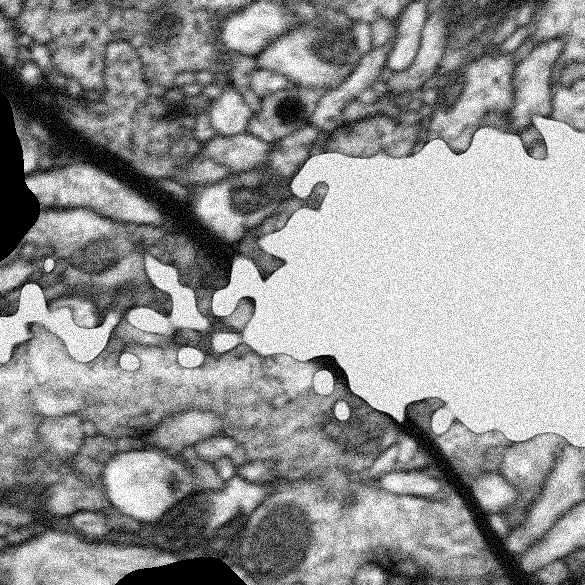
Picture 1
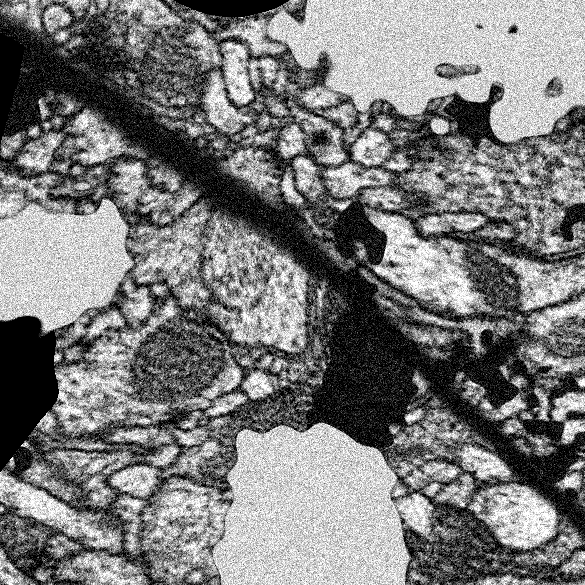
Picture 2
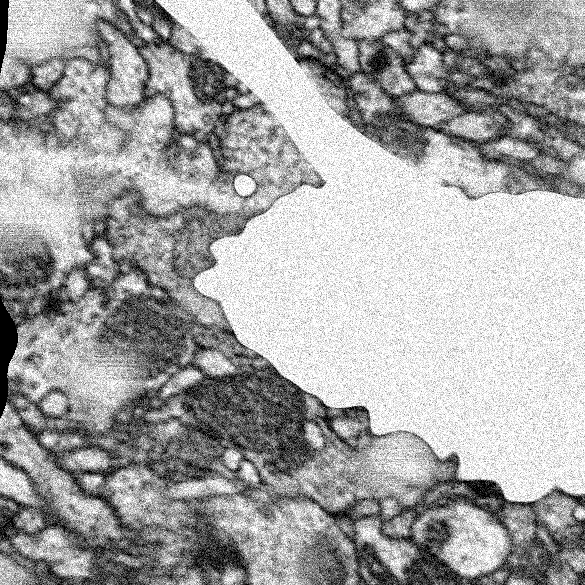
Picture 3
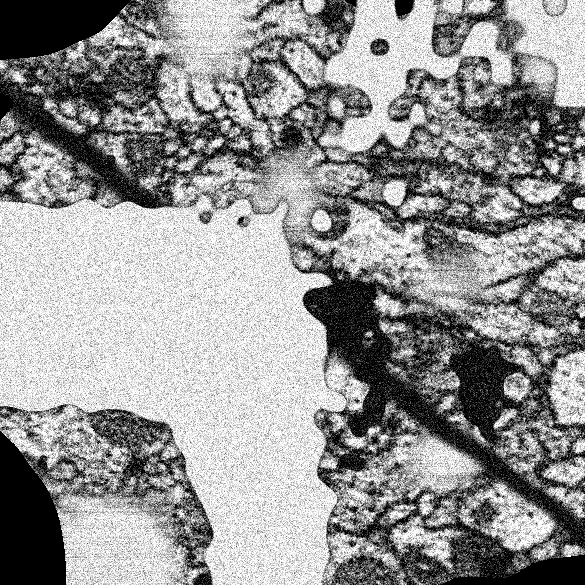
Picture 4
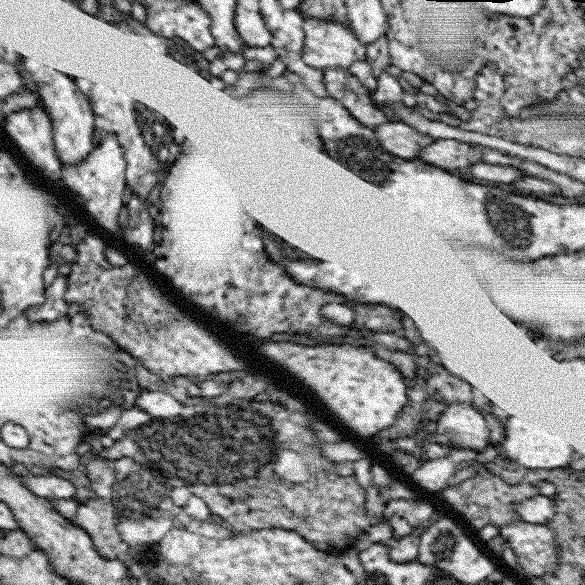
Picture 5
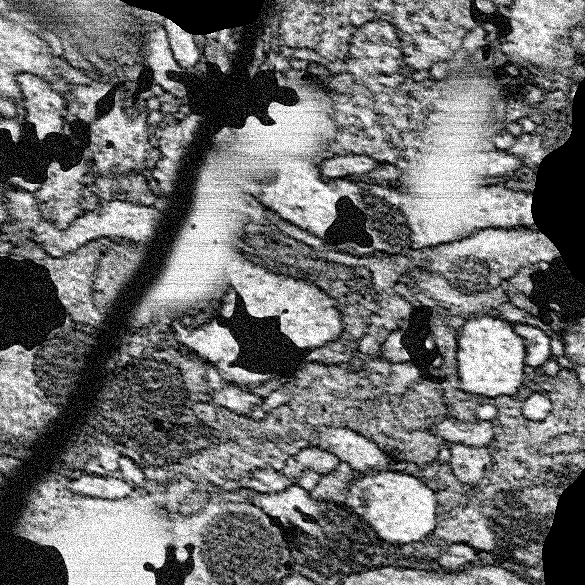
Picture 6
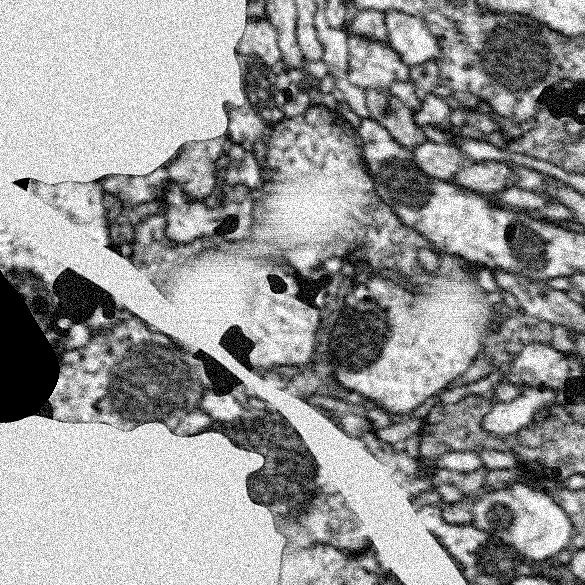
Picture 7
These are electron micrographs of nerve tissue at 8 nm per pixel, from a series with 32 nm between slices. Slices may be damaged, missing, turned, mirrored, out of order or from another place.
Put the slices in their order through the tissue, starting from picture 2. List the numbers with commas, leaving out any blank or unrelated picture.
2, 6, 1, 4, 3, 7, 5

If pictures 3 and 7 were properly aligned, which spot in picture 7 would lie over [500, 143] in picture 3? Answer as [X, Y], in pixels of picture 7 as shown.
[505, 194]

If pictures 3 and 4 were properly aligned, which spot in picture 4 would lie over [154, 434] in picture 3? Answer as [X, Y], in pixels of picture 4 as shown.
[162, 498]

